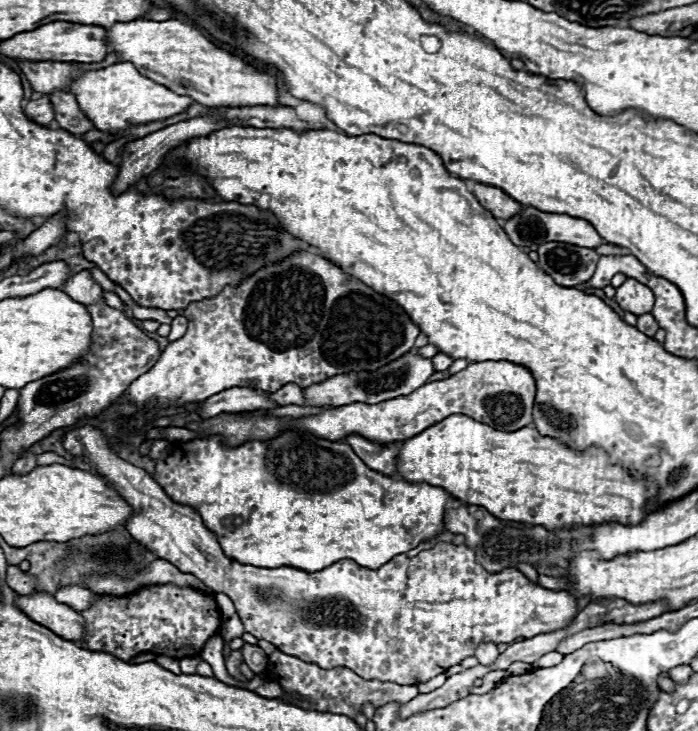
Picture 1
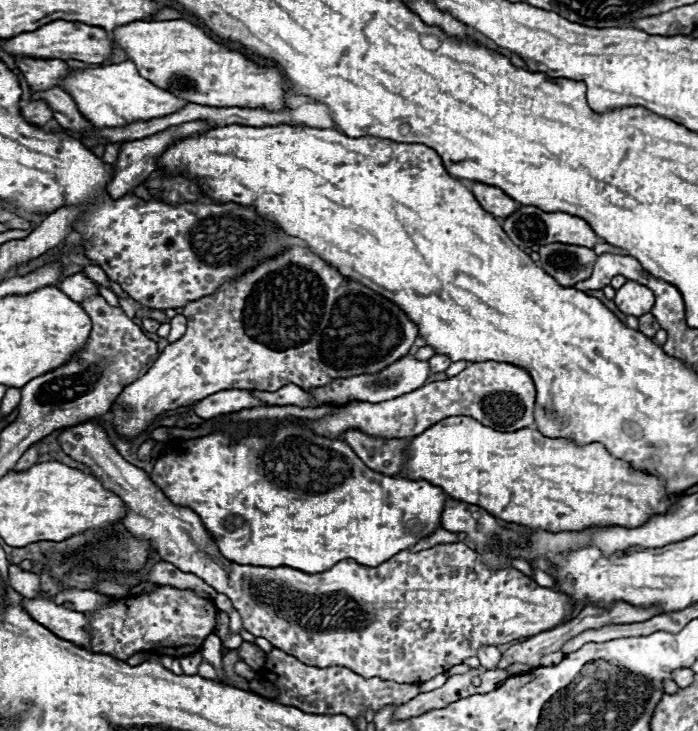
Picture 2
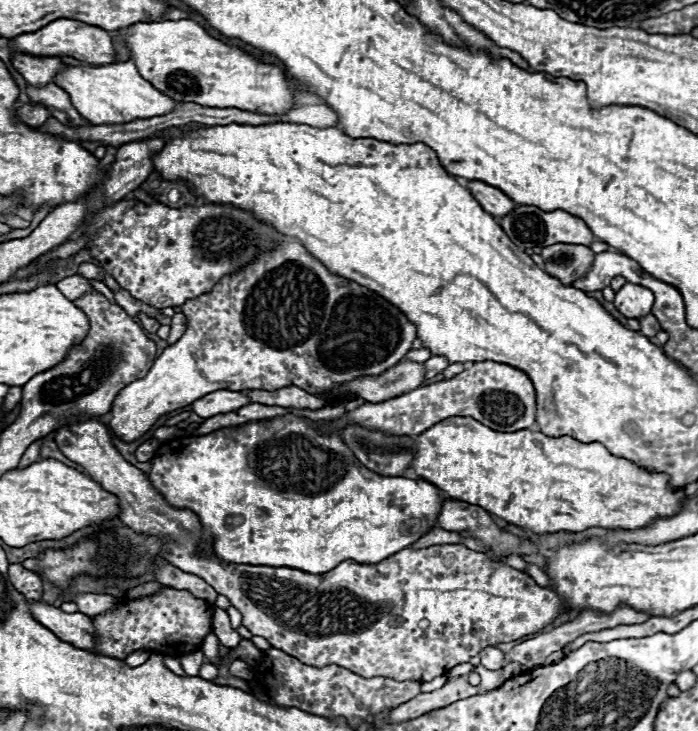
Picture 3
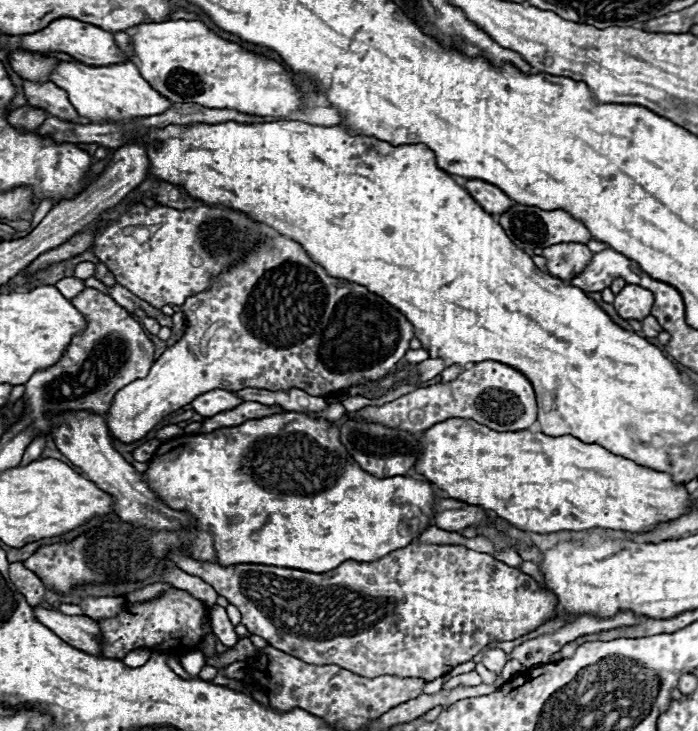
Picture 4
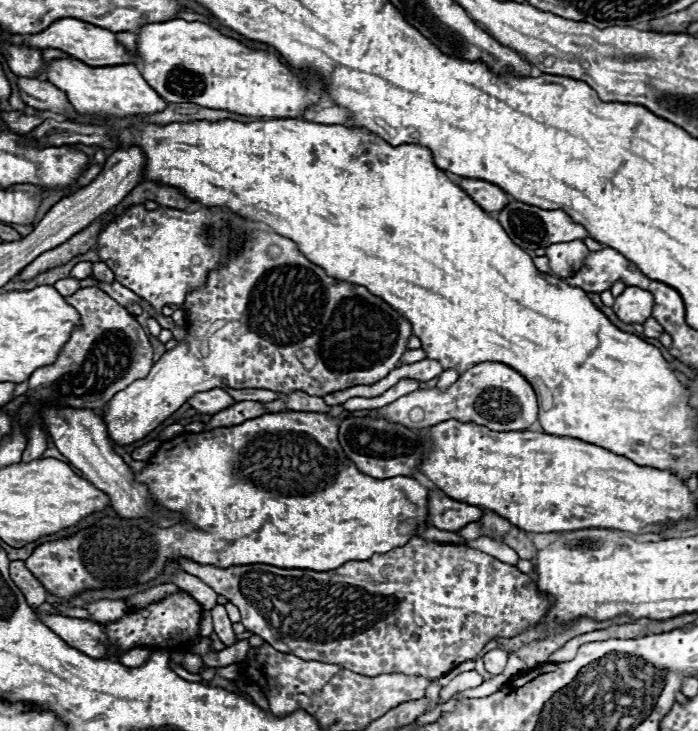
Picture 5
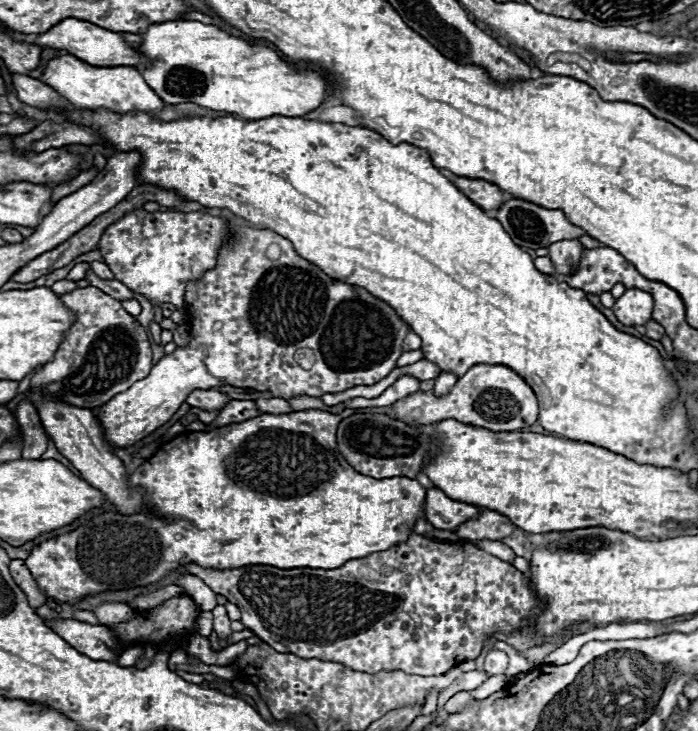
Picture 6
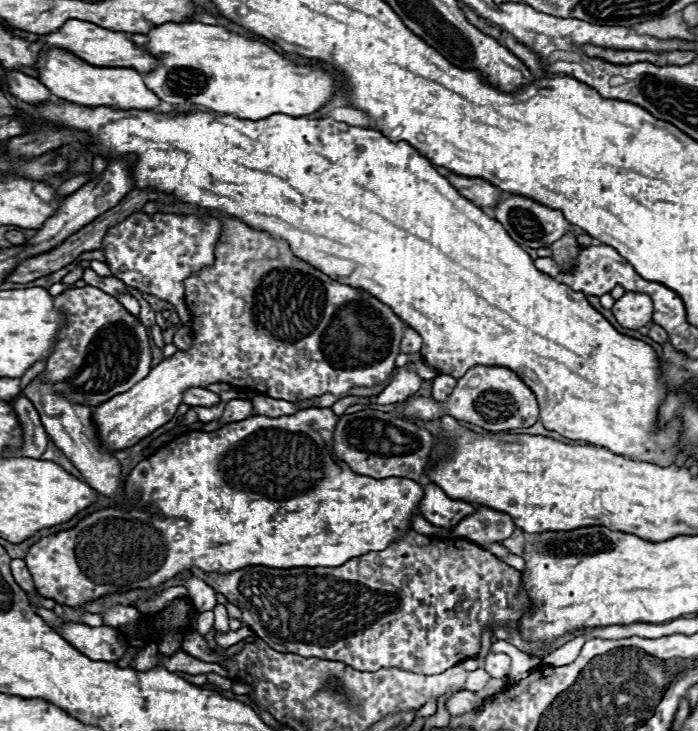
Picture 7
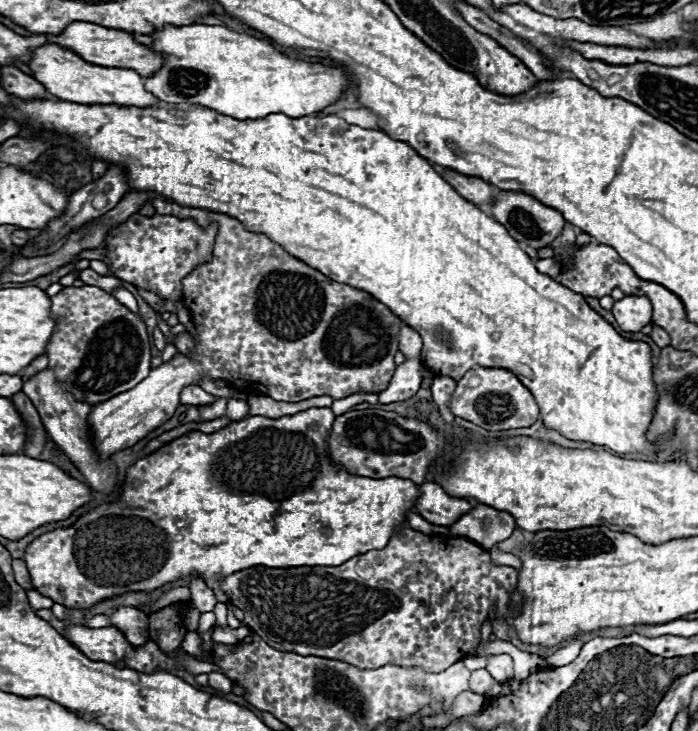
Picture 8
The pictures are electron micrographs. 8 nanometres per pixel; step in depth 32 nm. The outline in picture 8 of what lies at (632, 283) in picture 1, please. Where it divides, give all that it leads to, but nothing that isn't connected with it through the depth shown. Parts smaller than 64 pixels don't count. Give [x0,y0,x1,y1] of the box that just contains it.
[612,296,652,332]

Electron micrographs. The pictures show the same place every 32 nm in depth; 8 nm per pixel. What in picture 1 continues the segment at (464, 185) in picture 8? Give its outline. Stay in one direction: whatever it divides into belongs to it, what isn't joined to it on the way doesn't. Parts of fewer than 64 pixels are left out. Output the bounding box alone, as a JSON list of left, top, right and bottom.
[474,184,522,220]

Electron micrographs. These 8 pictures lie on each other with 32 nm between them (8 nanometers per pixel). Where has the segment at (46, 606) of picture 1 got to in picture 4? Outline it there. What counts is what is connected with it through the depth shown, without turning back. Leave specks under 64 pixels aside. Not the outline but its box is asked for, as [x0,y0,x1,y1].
[34,606,102,656]

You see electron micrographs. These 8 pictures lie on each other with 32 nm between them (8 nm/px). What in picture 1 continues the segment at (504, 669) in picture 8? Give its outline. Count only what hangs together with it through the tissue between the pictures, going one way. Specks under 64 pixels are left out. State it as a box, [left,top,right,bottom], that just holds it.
[474,644,500,666]

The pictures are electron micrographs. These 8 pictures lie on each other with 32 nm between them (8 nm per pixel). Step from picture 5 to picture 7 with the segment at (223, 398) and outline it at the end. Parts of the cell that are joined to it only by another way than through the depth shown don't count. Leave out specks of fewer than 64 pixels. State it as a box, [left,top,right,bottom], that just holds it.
[182,388,222,408]

